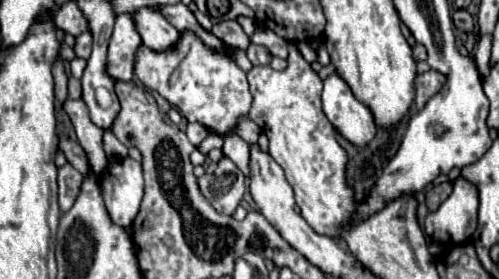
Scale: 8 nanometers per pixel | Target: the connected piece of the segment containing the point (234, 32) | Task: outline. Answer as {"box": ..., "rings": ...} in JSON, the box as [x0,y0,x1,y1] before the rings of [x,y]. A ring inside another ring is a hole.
{"box":[211,21,251,49],"rings":[[[219,21],[219,23],[213,25],[211,31],[219,39],[223,39],[227,45],[233,45],[233,47],[239,47],[239,49],[247,49],[249,43],[251,43],[237,21]]]}

